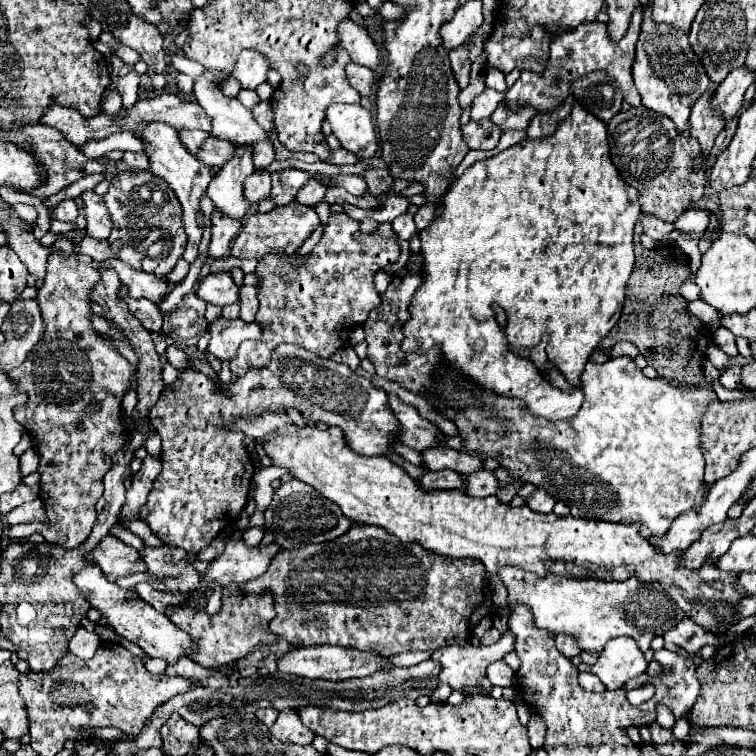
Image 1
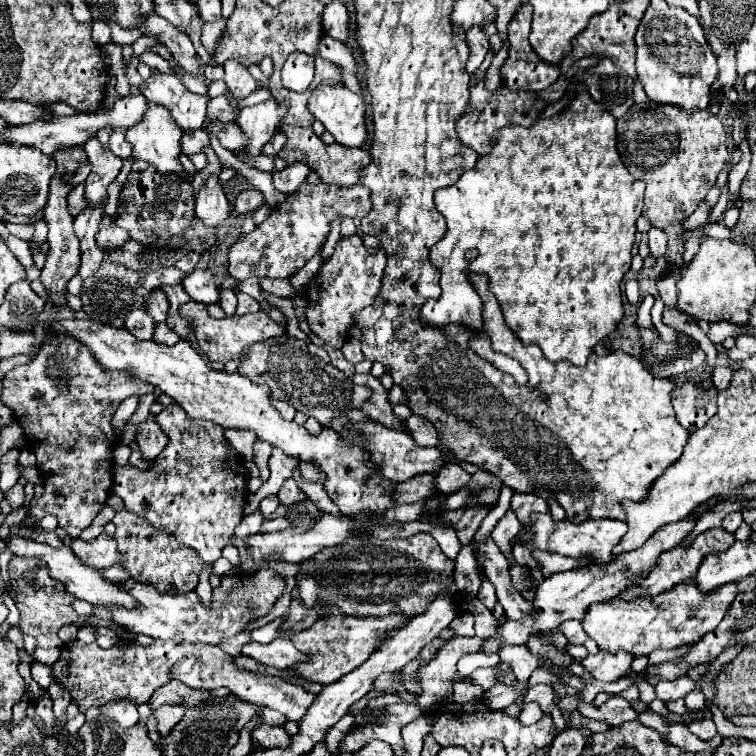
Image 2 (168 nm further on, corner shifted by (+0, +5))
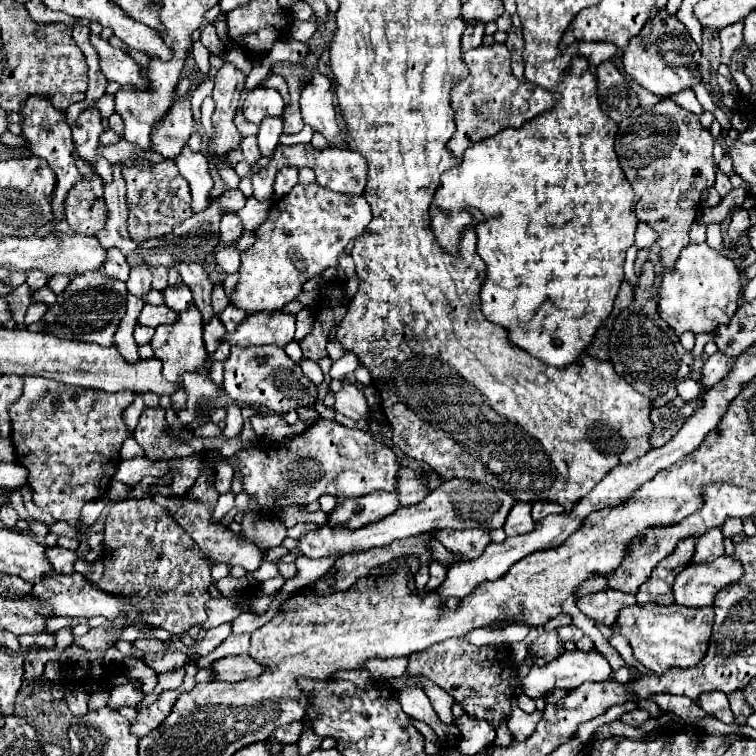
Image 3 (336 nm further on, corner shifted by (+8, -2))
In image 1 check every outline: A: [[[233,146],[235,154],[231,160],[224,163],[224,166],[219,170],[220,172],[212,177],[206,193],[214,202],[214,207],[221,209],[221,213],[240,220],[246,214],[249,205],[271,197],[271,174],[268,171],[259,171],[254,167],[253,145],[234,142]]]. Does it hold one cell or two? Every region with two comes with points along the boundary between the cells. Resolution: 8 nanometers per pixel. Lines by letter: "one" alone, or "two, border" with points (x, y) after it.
A: two, border (257, 170), (243, 183), (242, 187), (243, 196), (249, 204)

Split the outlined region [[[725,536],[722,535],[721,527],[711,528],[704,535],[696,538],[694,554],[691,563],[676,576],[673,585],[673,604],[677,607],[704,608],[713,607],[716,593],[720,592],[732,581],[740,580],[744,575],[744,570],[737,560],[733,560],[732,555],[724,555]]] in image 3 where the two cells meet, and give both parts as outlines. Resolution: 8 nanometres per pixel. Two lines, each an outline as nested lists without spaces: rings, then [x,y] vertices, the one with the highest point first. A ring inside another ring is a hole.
[[[721,527],[711,528],[704,535],[697,537],[691,563],[709,563],[724,555],[724,539]]]
[[[722,555],[709,563],[690,563],[676,576],[673,604],[686,608],[713,607],[716,593],[740,580],[741,575],[744,570],[732,555]]]

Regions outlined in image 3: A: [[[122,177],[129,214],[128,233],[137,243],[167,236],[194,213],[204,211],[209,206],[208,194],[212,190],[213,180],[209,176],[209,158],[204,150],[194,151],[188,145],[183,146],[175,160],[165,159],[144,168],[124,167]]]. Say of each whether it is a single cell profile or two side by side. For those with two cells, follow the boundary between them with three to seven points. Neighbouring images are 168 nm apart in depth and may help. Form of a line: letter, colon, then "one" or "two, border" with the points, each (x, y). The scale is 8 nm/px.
A: two, border (174, 160), (177, 170), (187, 182), (191, 196), (190, 205), (194, 212)

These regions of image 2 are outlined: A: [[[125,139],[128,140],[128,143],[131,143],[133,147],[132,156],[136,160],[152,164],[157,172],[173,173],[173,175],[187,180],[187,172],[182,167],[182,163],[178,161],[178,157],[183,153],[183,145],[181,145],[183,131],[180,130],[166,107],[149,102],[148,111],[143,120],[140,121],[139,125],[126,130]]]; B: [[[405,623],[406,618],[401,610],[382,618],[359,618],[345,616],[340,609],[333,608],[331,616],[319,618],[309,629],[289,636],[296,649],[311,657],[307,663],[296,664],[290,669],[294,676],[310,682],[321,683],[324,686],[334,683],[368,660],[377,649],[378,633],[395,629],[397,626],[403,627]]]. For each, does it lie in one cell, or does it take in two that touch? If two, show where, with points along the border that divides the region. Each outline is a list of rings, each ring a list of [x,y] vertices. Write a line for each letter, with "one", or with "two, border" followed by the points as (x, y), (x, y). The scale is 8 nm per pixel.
A: one
B: one

